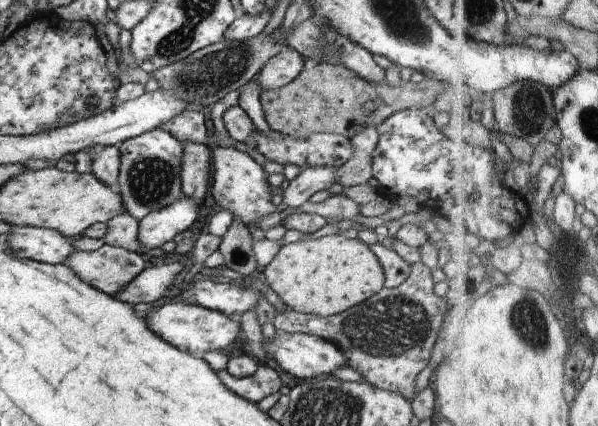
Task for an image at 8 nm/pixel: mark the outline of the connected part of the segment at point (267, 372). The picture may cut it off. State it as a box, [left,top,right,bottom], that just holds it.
[217,362,283,403]

